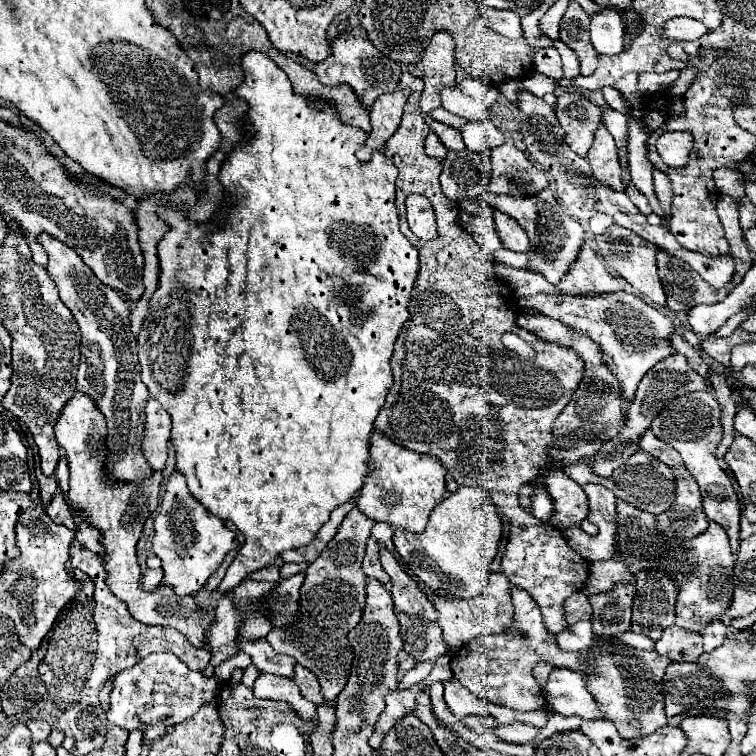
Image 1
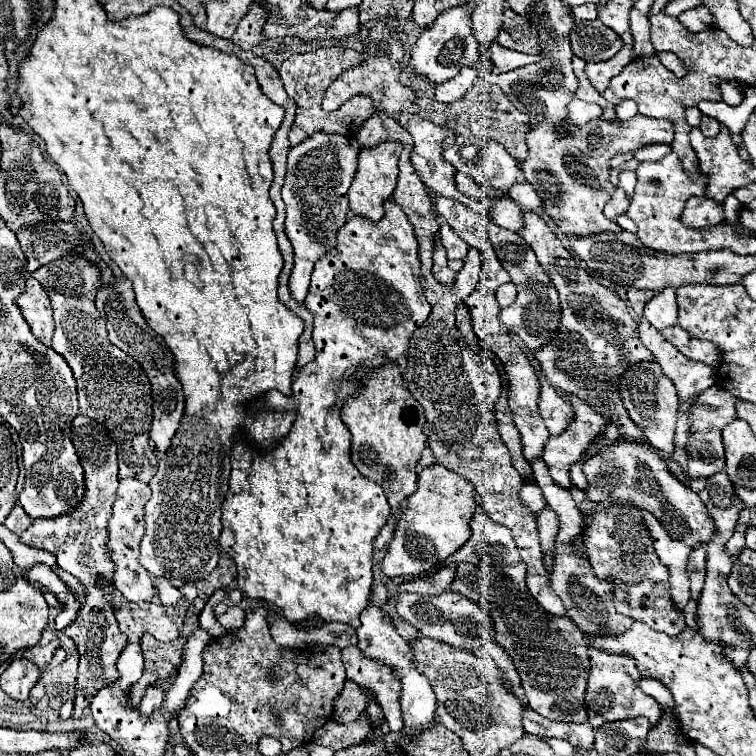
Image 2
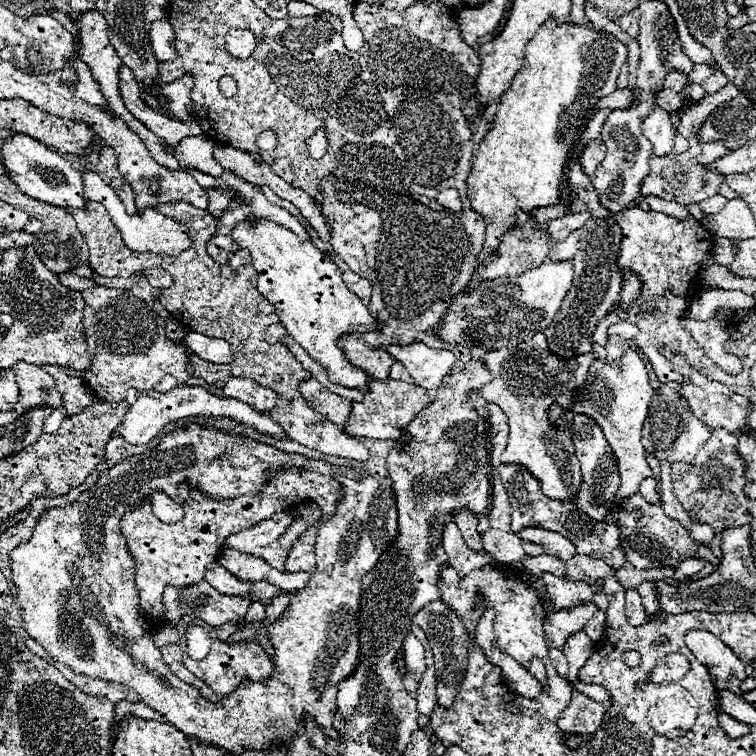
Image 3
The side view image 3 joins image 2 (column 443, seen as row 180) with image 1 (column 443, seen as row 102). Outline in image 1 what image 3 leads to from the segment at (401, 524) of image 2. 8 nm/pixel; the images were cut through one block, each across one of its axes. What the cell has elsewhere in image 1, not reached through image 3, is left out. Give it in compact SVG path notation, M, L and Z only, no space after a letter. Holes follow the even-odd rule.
M460 486L456 492L452 492L448 498L444 498L430 514L430 520L426 524L426 530L420 534L396 530L392 536L396 552L402 556L402 560L408 564L412 574L422 580L434 594L438 596L450 596L450 598L474 598L484 590L486 578L490 572L490 562L498 552L498 542L502 538L502 522L496 504L492 502L486 488L480 486Z

